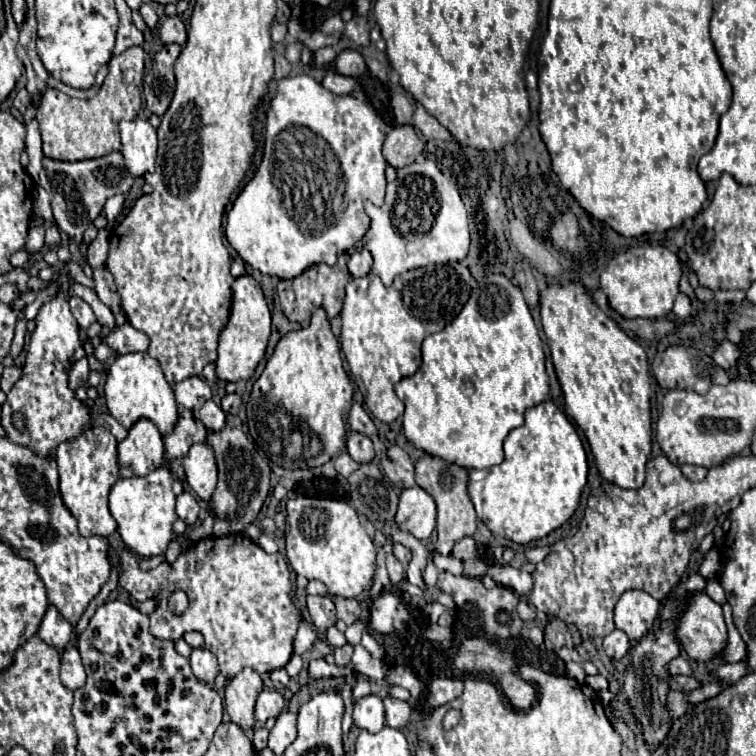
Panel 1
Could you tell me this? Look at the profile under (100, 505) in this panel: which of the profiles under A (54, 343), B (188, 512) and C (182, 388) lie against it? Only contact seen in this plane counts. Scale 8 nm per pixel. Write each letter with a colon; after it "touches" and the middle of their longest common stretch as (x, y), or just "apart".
A: touches (70, 438)
B: apart
C: apart

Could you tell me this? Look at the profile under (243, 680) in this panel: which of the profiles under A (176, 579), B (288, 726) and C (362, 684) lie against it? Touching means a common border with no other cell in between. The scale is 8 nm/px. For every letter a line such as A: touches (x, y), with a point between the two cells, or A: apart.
A: touches (242, 670)
B: apart
C: apart

